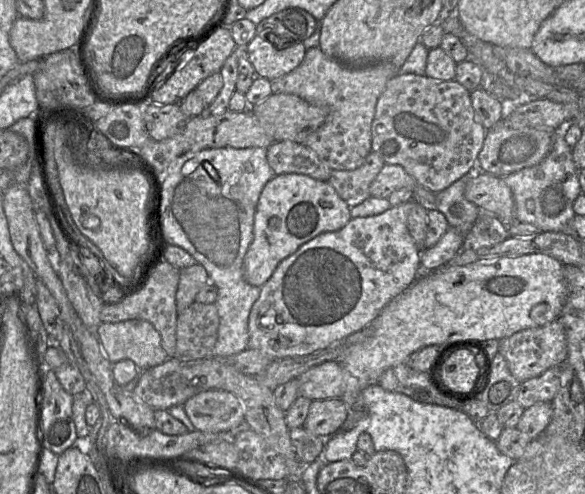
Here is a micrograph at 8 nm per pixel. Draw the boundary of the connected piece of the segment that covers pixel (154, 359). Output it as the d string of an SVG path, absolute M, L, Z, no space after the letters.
M146 320L101 323L96 337L112 363L129 359L140 370L146 370L162 364L168 358L159 332Z

